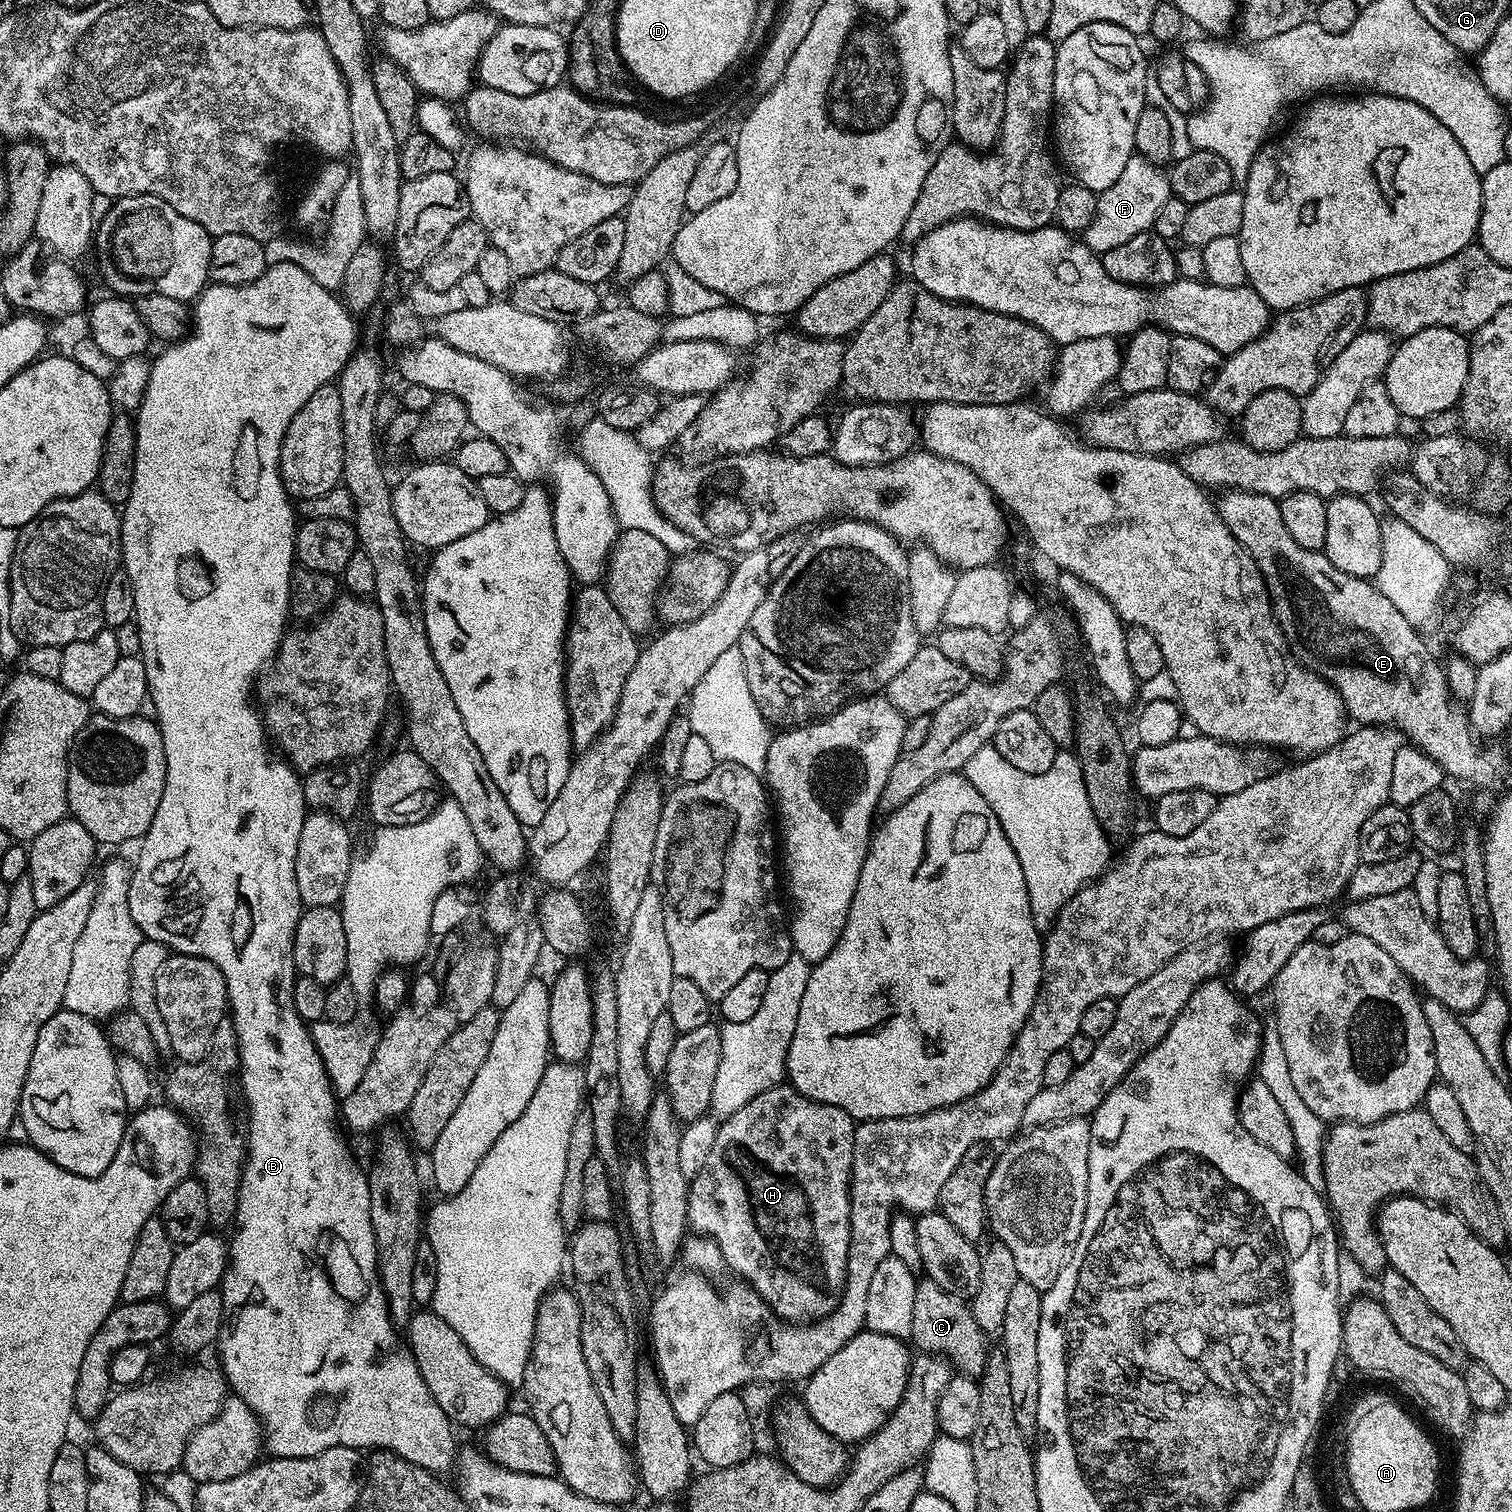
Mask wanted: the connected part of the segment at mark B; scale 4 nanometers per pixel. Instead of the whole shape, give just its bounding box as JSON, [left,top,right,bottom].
[120,264,458,1474]

